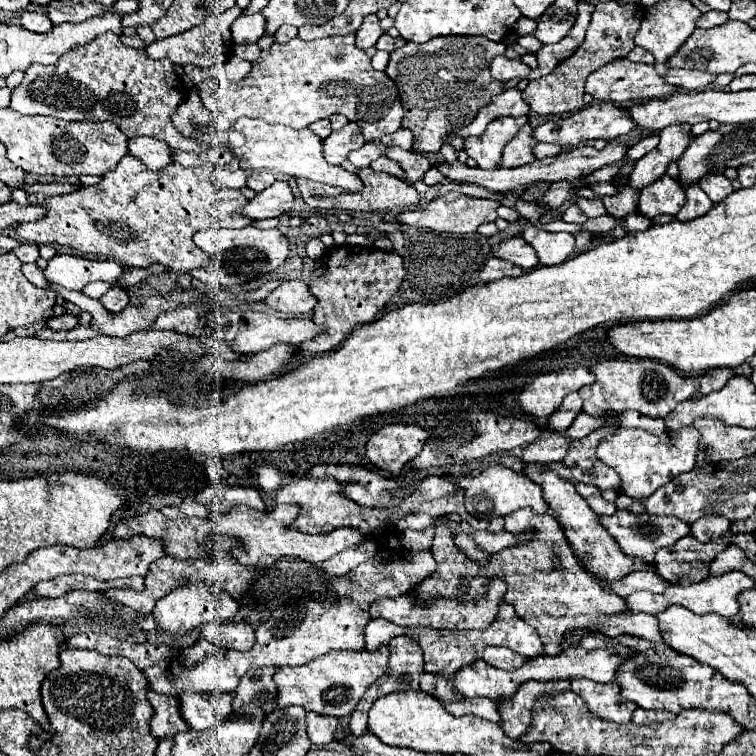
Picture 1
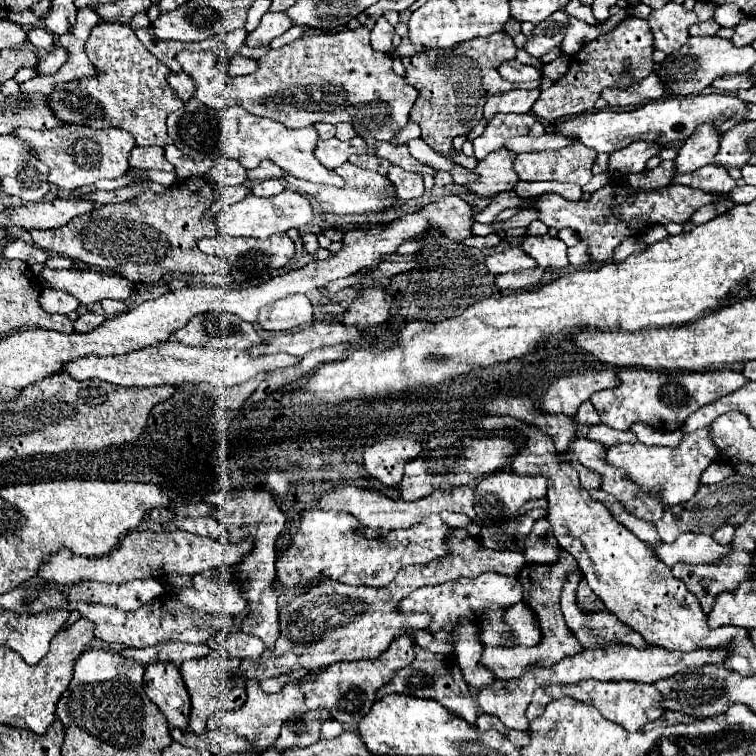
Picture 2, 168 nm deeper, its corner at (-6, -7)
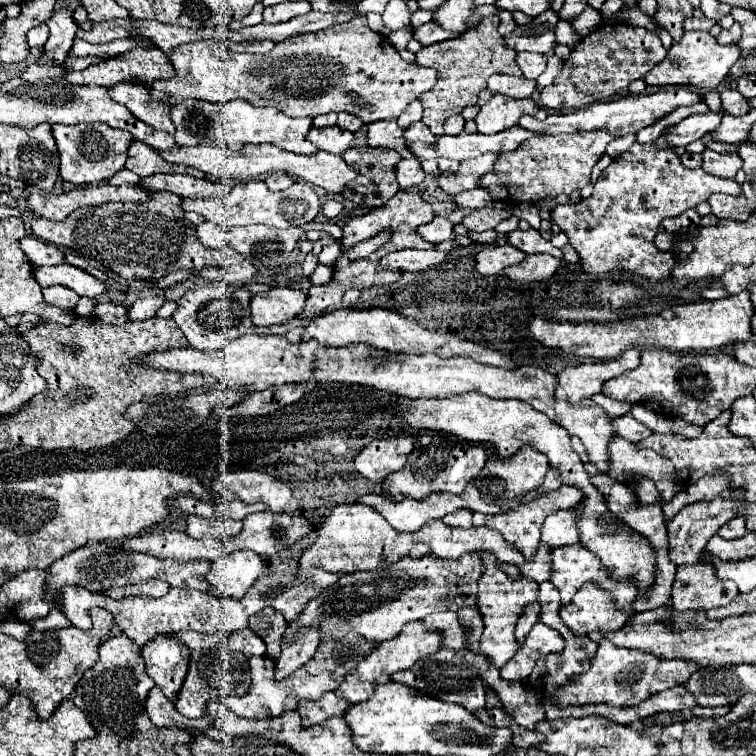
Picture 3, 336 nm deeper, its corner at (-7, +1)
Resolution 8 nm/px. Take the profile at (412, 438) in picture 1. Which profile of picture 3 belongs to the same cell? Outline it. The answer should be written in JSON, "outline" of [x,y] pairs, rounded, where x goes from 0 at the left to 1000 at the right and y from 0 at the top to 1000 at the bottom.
{"outline":[[[513,579],[513,582],[492,582],[484,593],[474,598],[468,606],[471,622],[492,638],[505,638],[513,627],[532,622],[545,598],[548,585],[542,579]]]}

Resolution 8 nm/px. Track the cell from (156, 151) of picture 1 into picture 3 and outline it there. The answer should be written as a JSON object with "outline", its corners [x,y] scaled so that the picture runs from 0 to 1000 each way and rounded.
{"outline":[[[177,185],[172,198],[169,198],[169,212],[167,212],[167,222],[180,228],[185,235],[198,233],[198,230],[251,230],[257,235],[272,235],[272,230],[267,225],[259,225],[254,220],[243,220],[243,217],[230,217],[222,214],[212,206],[209,198],[204,198],[201,193]]]}

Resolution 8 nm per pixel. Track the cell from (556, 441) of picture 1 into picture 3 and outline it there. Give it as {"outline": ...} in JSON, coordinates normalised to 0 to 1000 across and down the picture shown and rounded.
{"outline":[[[810,579],[804,587],[804,630],[831,640],[828,630],[833,632],[860,632],[870,648],[870,664],[886,664],[905,640],[894,632],[894,619],[884,606],[868,601],[865,595],[841,595],[836,585],[825,579]]]}

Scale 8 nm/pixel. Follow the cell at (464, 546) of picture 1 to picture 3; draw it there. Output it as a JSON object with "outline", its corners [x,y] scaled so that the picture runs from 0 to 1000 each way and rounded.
{"outline":[[[571,733],[545,738],[534,735],[516,751],[492,757],[455,759],[434,780],[423,783],[402,802],[397,815],[381,825],[373,849],[389,849],[405,836],[421,836],[423,847],[431,841],[452,844],[458,836],[471,836],[487,849],[508,849],[524,844],[534,825],[558,820],[579,807],[606,807],[608,802],[627,802],[632,783],[632,765],[638,762],[638,735],[616,733],[606,741],[585,741]]]}

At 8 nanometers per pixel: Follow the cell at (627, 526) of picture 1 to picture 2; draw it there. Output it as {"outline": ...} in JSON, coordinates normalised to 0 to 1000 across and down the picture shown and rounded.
{"outline":[[[901,706],[890,720],[869,720],[861,722],[869,738],[874,738],[882,749],[893,749],[896,743],[909,746],[951,746],[964,730],[964,722],[948,720],[940,709],[930,706]]]}

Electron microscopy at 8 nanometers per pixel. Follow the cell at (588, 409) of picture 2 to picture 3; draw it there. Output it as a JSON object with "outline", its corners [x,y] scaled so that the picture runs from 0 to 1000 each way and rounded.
{"outline":[[[788,521],[788,524],[783,524],[783,529],[786,529],[794,540],[799,540],[799,542],[802,542],[802,548],[804,548],[804,550],[810,550],[810,553],[815,553],[815,550],[825,550],[825,548],[836,540],[836,534],[810,529],[810,526],[799,524],[799,521]]]}

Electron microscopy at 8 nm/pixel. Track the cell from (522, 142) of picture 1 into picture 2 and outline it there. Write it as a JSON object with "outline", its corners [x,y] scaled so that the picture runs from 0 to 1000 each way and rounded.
{"outline":[[[668,196],[634,212],[631,222],[626,225],[631,230],[631,238],[620,241],[615,251],[634,262],[649,262],[660,254],[679,251],[687,241],[687,235],[679,228],[679,212],[681,204]]]}

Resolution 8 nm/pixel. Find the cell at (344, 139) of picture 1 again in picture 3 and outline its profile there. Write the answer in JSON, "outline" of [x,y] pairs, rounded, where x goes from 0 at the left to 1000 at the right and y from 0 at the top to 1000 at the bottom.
{"outline":[[[437,167],[437,169],[413,169],[407,175],[407,185],[415,188],[423,198],[431,198],[437,204],[452,204],[468,190],[471,180],[460,172],[450,172],[447,167]]]}

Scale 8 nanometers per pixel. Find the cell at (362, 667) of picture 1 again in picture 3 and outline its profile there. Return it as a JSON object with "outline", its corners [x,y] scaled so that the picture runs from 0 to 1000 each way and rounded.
{"outline":[[[542,823],[542,825],[537,825],[537,828],[532,831],[532,836],[529,836],[524,844],[511,847],[511,849],[503,849],[487,868],[481,868],[481,873],[474,876],[474,881],[468,884],[468,889],[455,897],[455,905],[452,905],[452,910],[450,910],[450,913],[455,915],[452,921],[458,921],[458,926],[460,926],[463,931],[487,926],[487,923],[492,921],[492,915],[495,915],[500,899],[511,899],[511,897],[516,897],[521,889],[542,884],[550,873],[556,873],[556,870],[561,870],[561,868],[577,862],[579,857],[585,857],[585,844],[582,844],[582,839],[563,833],[558,823]]]}

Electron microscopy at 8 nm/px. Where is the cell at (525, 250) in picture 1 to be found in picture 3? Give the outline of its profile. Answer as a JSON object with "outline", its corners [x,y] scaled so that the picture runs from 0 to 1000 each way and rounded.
{"outline":[[[659,323],[651,328],[640,328],[630,336],[630,354],[638,365],[653,365],[659,360],[664,360],[672,352],[688,349],[696,341],[696,336],[690,331],[685,331],[677,323]]]}

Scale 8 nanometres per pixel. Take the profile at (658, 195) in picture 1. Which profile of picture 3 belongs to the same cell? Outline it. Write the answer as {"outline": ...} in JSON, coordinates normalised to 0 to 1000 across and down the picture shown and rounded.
{"outline":[[[839,188],[831,201],[812,209],[810,217],[794,230],[786,243],[786,254],[780,262],[770,262],[762,270],[735,270],[730,275],[730,294],[751,310],[754,323],[767,336],[767,349],[775,360],[799,365],[810,357],[839,360],[854,368],[878,368],[892,349],[886,333],[873,333],[862,320],[870,308],[870,299],[878,288],[889,288],[902,283],[910,275],[937,265],[939,257],[958,254],[958,257],[981,257],[981,246],[974,238],[958,238],[939,230],[931,230],[929,222],[905,222],[899,209],[889,198],[862,198],[862,190],[844,190]]]}

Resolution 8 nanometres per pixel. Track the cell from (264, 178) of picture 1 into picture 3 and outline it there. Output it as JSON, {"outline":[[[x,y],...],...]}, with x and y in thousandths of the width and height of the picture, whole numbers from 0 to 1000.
{"outline":[[[362,228],[362,230],[352,233],[349,241],[352,241],[352,246],[357,251],[378,251],[378,249],[384,249],[389,243],[389,235],[376,230],[376,228]]]}

